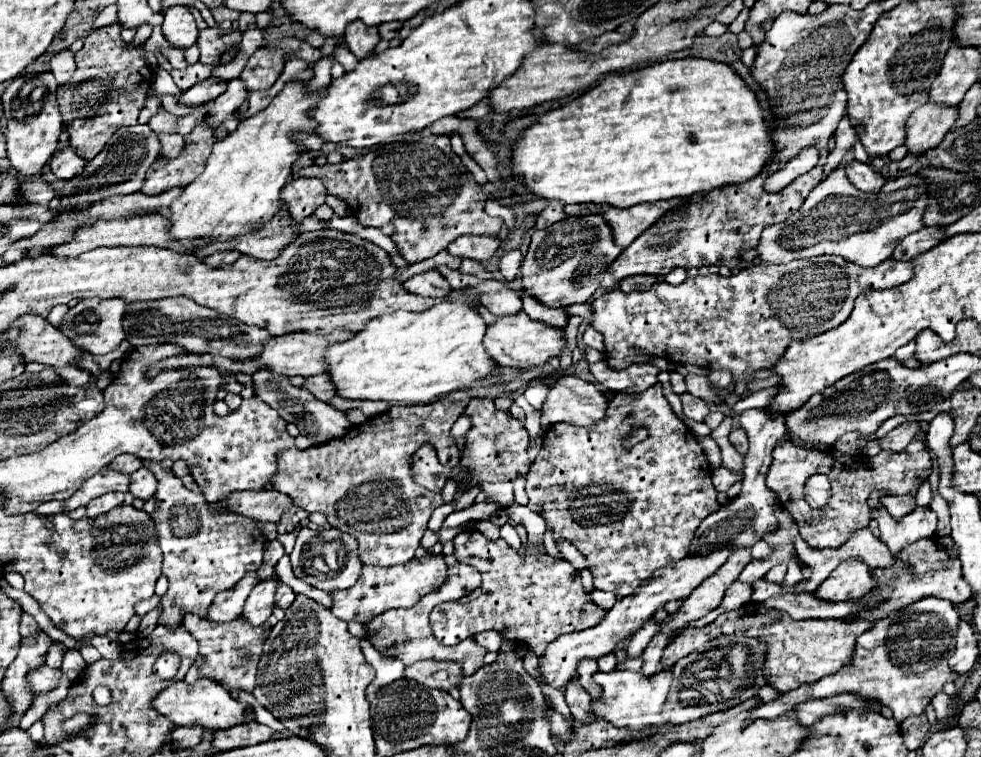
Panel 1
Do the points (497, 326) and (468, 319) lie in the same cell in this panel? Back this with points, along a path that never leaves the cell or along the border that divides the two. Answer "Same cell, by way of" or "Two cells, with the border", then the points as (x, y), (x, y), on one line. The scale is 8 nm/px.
Two cells, with the border (480, 306), (477, 307), (477, 311), (484, 319), (484, 324), (486, 324), (483, 345), (489, 357), (495, 361), (496, 366)

